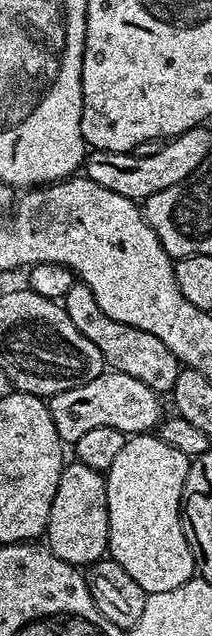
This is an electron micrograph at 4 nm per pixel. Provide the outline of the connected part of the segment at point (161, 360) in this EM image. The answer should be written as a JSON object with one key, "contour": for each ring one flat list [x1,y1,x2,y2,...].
{"contour":[[76,281,72,289,68,289,64,306,68,317,72,317,72,325,76,325,76,329,80,329,80,333,84,333,84,337,88,337,88,341,92,341,96,349,100,349,103,364,109,370,128,373,128,377,136,377,136,381,144,381,144,385,148,385,148,389,153,391,173,392,180,364,172,349,164,345,164,341,152,337,152,333,144,333,135,327,120,325,120,321,112,321,112,317,105,315,100,305,96,305,96,297,92,297,88,285,84,285,81,281]]}

